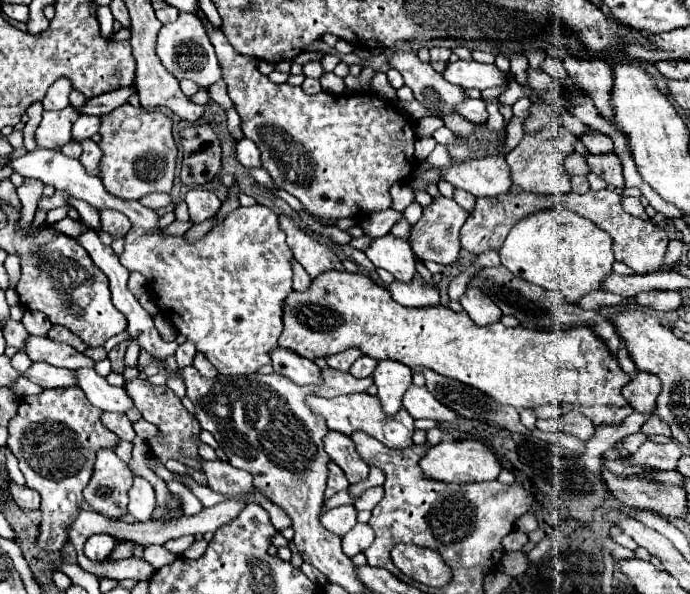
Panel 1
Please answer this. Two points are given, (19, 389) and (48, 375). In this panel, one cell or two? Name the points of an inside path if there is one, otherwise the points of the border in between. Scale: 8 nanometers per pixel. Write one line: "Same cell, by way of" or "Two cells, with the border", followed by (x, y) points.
Two cells, with the border (23, 375), (24, 378), (26, 378), (26, 380), (36, 383), (38, 386), (41, 386), (44, 390)

